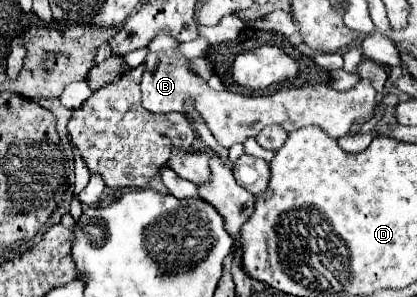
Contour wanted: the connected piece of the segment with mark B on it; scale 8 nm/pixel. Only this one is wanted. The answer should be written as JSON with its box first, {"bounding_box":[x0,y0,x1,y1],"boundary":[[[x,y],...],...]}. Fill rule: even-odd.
{"bounding_box":[141,29,377,147],"boundary":[[[165,29],[165,33],[159,33],[157,37],[153,37],[153,41],[147,45],[147,57],[145,57],[145,73],[143,73],[143,81],[141,81],[141,93],[143,93],[143,107],[147,111],[153,113],[169,113],[169,111],[177,111],[177,113],[189,113],[185,103],[193,101],[193,109],[203,117],[203,121],[209,125],[213,137],[223,145],[223,147],[231,147],[235,143],[245,143],[249,137],[257,137],[257,133],[267,127],[267,125],[281,125],[287,133],[297,131],[305,125],[317,125],[319,129],[323,129],[325,133],[329,133],[329,137],[339,139],[343,135],[349,133],[351,125],[355,123],[365,123],[369,119],[373,119],[373,111],[375,111],[375,95],[377,91],[371,87],[369,81],[359,81],[355,87],[351,87],[349,91],[337,91],[331,85],[303,85],[303,87],[293,87],[293,89],[281,89],[273,95],[237,95],[231,91],[213,91],[205,79],[201,79],[189,65],[189,59],[181,57],[179,51],[179,41],[169,33],[169,29]]]}

